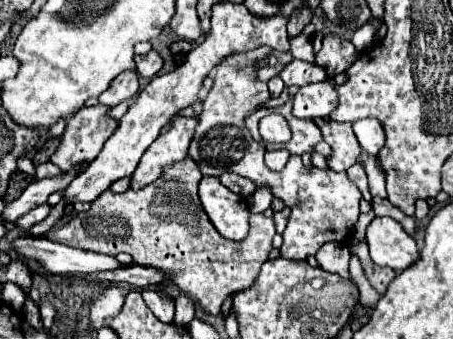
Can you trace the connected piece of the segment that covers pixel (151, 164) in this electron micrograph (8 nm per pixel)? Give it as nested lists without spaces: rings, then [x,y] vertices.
[[[177,114],[173,118],[167,134],[161,134],[143,154],[137,170],[133,172],[131,188],[139,190],[139,188],[151,184],[153,180],[157,180],[161,176],[163,166],[185,160],[195,126],[197,126],[197,118],[193,118],[193,116],[185,118],[185,116]]]

